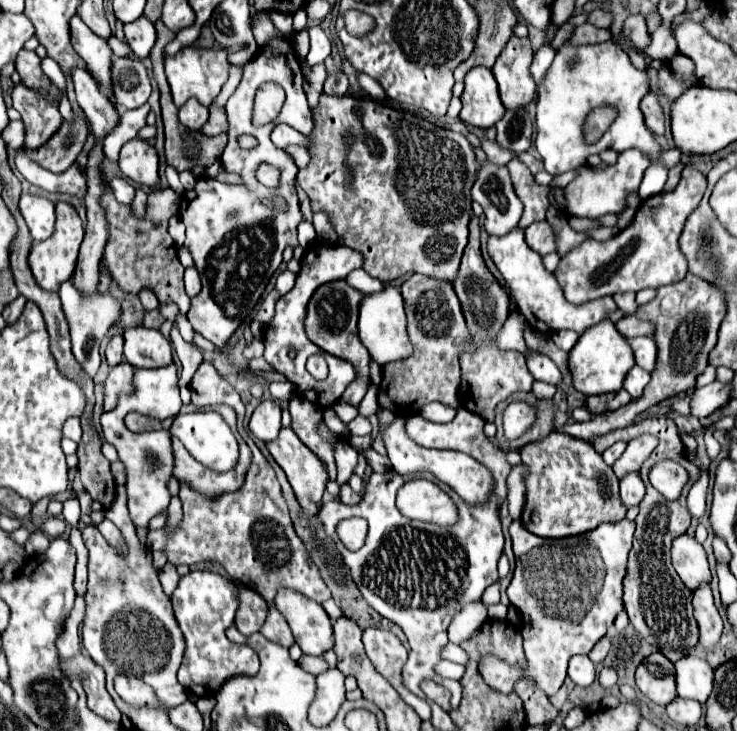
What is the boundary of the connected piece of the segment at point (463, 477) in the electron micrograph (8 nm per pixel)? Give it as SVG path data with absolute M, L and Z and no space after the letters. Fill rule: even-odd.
M397 417L387 427L379 427L379 433L381 433L381 439L387 447L387 457L399 475L409 475L415 471L431 471L441 483L449 485L469 505L487 503L487 499L491 497L491 493L495 489L495 479L491 477L491 471L487 471L471 455L459 453L459 451L437 451L437 449L427 449L427 447L417 445L413 439L407 437L403 417Z

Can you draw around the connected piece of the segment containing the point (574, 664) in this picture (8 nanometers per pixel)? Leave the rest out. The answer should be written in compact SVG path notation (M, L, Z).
M575 655L569 663L569 669L567 669L567 677L579 685L579 687L587 687L593 683L595 679L595 665L593 661L587 657L587 655Z

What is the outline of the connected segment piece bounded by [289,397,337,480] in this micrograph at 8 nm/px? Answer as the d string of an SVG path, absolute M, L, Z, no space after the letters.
M293 397L289 401L289 413L293 419L291 429L295 431L295 435L325 463L329 480L335 480L337 471L333 468L333 445L317 433L317 423L321 421L323 411L303 397Z

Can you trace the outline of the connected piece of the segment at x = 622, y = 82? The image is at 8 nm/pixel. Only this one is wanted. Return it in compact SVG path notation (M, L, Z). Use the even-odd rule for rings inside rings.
M605 41L597 45L579 45L579 47L563 43L555 55L553 65L545 75L545 81L537 87L535 147L543 159L545 171L551 173L553 177L561 175L565 171L583 165L591 153L601 153L605 149L623 153L635 147L657 159L661 155L659 143L645 127L643 113L639 109L639 103L647 93L649 93L647 71L637 69L629 61L629 55L617 43ZM573 59L577 59L577 63L571 67ZM599 105L613 105L617 107L619 115L595 145L587 145L583 139L583 121L589 115L589 111Z

